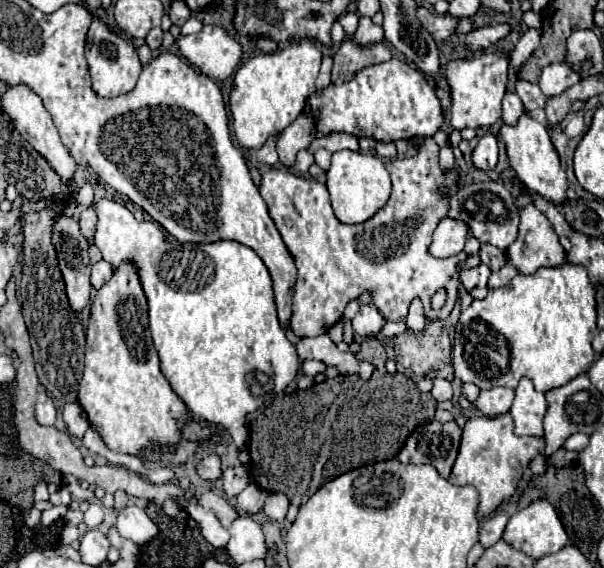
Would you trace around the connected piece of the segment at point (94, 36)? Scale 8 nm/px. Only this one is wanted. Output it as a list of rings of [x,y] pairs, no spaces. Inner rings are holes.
[[[92,16],[92,24],[86,34],[86,60],[92,78],[92,90],[102,98],[112,98],[130,92],[136,86],[142,70],[134,46],[116,32],[112,32],[98,16]]]

